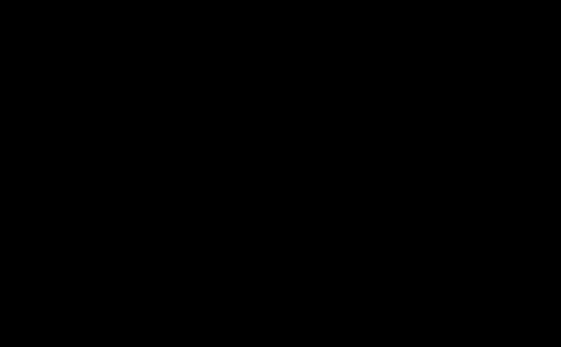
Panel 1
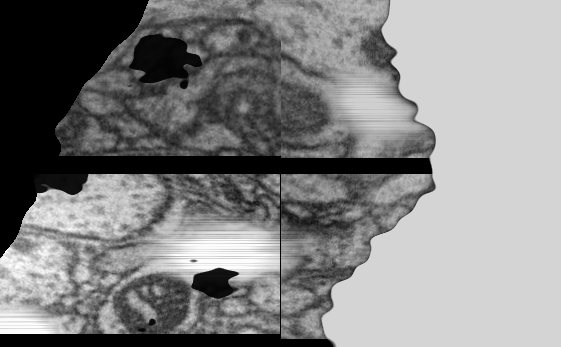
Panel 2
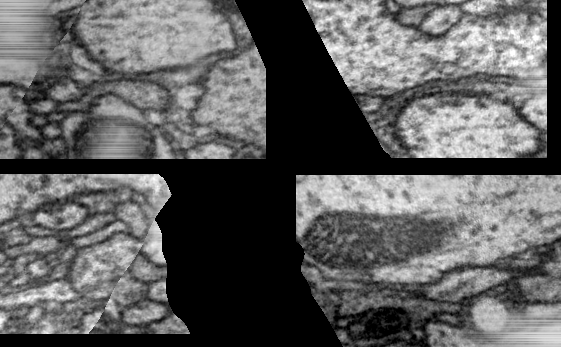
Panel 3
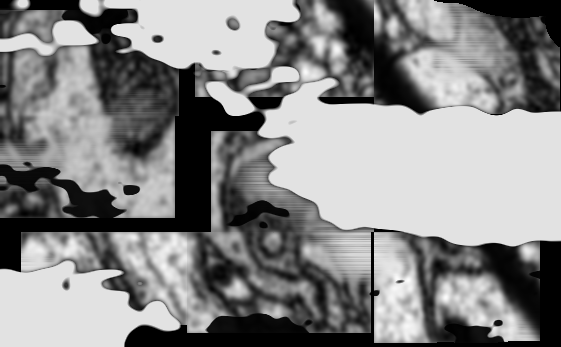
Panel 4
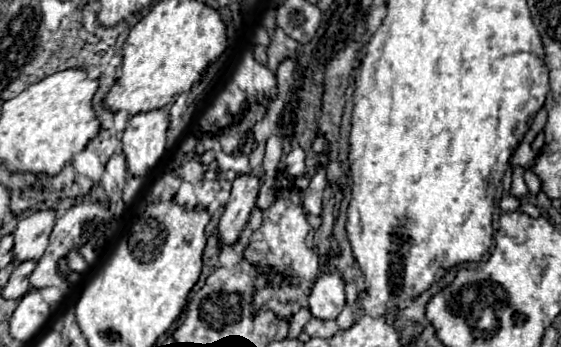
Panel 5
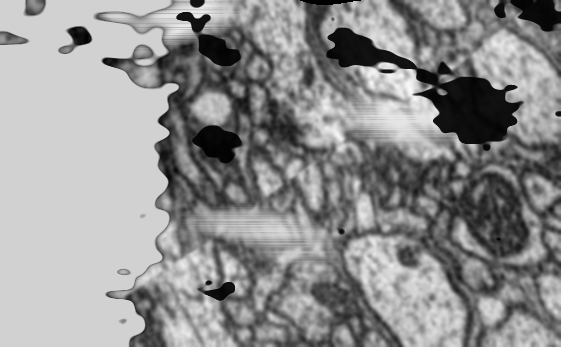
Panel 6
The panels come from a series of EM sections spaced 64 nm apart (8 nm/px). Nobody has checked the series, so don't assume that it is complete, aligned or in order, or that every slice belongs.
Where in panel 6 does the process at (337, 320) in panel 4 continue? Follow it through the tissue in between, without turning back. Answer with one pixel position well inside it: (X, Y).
(345, 345)

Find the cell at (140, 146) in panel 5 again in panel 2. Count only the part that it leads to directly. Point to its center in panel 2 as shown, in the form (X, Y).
(275, 294)

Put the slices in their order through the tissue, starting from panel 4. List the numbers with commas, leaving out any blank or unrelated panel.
4, 2, 3, 6, 5

